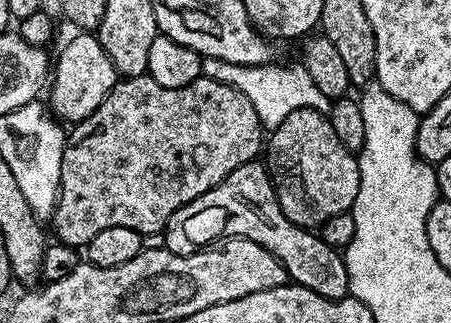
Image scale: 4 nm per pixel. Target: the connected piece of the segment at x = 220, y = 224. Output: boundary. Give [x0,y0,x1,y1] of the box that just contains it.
[165,162,349,300]

